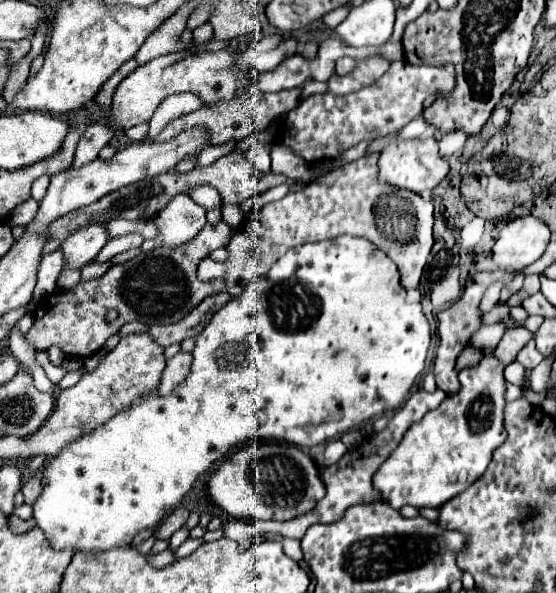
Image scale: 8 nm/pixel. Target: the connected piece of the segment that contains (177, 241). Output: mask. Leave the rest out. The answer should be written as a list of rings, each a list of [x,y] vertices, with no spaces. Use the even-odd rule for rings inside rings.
[[[176,194],[168,206],[154,218],[160,230],[162,246],[180,246],[190,242],[206,224],[206,210],[188,194]]]

